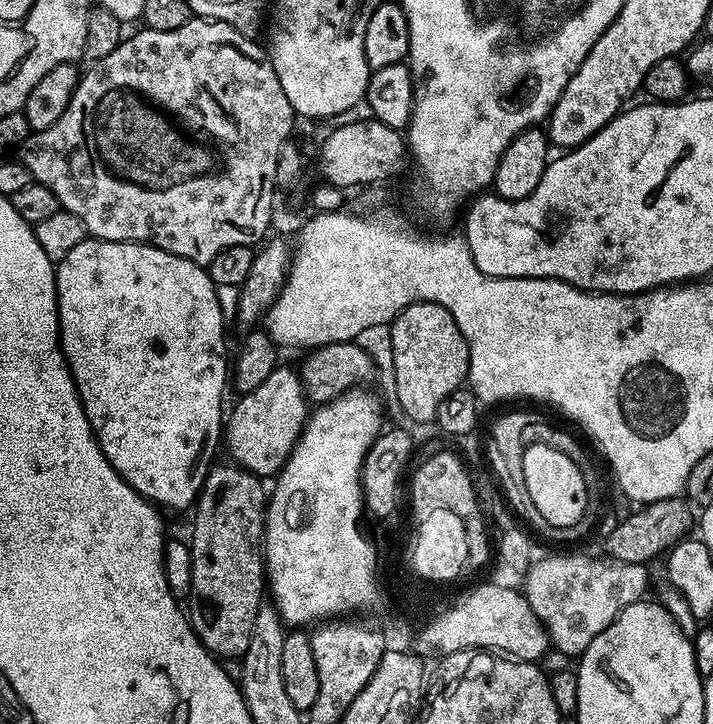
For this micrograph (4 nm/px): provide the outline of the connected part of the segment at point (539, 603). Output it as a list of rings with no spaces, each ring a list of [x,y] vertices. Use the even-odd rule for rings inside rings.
[[[548,556],[545,560],[537,559],[531,568],[523,577],[524,585],[522,591],[524,596],[530,602],[530,610],[534,610],[534,614],[544,623],[544,629],[548,632],[548,638],[553,649],[557,648],[564,656],[573,656],[579,658],[583,656],[586,649],[590,646],[590,642],[594,642],[594,638],[598,638],[598,634],[602,634],[602,630],[606,630],[606,626],[610,626],[610,622],[614,622],[614,618],[623,608],[630,606],[634,602],[645,599],[648,588],[648,568],[643,564],[627,564],[626,562],[618,562],[611,558],[603,558],[599,560],[596,556]]]

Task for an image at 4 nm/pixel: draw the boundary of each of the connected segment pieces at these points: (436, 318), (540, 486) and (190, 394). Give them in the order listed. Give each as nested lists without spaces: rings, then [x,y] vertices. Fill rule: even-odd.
[[[418,302],[406,306],[390,325],[392,331],[392,376],[396,379],[396,400],[412,420],[424,424],[435,421],[442,398],[458,390],[468,378],[468,343],[454,322],[454,314],[446,306],[434,302]]]
[[[530,444],[525,447],[522,458],[522,471],[525,474],[527,498],[538,508],[539,513],[552,526],[566,528],[574,526],[587,510],[587,486],[582,478],[582,470],[554,446]]]
[[[86,238],[66,254],[55,265],[56,270],[56,309],[60,312],[60,348],[64,351],[64,359],[68,361],[68,369],[72,372],[72,381],[76,384],[76,389],[80,395],[80,401],[84,407],[86,418],[90,422],[92,432],[96,435],[96,441],[100,443],[100,449],[104,452],[104,457],[114,466],[114,470],[126,483],[138,494],[142,494],[153,504],[161,509],[167,508],[188,508],[191,509],[196,503],[196,498],[200,494],[200,487],[203,486],[205,478],[208,476],[208,470],[214,463],[212,455],[216,452],[216,443],[219,445],[222,440],[222,417],[225,415],[224,408],[224,387],[227,389],[230,384],[230,356],[224,353],[224,327],[226,321],[222,314],[222,306],[218,306],[218,294],[216,286],[211,278],[208,277],[207,267],[190,262],[178,254],[170,254],[161,248],[155,248],[153,244],[134,244],[131,240],[97,240],[95,238]]]

